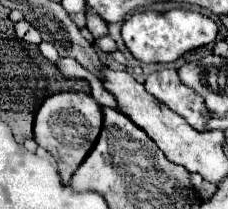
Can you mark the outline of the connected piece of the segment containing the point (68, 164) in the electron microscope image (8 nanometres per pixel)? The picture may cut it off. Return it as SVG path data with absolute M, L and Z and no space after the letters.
M80 91L54 93L38 109L36 121L34 121L34 141L56 159L64 185L70 183L70 177L74 175L78 165L84 161L86 151L92 149L94 141L98 139L100 127L102 127L100 105L92 99L92 95L86 95Z

